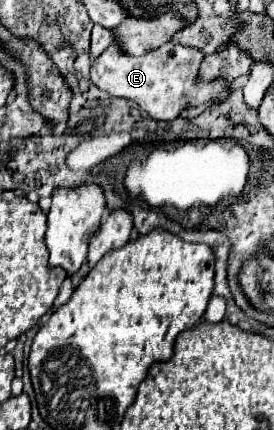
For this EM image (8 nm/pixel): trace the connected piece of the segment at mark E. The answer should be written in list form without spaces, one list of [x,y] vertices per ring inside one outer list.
[[[166,43],[154,51],[148,51],[142,57],[128,57],[122,51],[118,51],[116,45],[110,45],[92,63],[90,79],[100,91],[106,91],[108,95],[134,101],[152,119],[172,121],[180,115],[184,107],[200,107],[212,99],[224,97],[228,91],[228,85],[222,85],[222,81],[198,81],[198,67],[202,57],[204,55],[198,49],[174,43]]]

